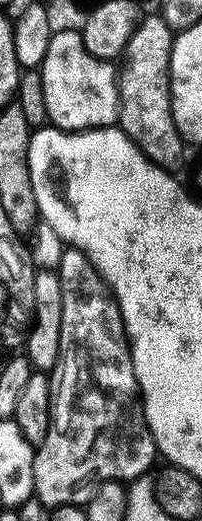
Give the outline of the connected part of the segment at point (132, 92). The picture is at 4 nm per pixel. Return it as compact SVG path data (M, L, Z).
M146 16L135 29L129 43L123 49L121 62L117 69L119 83L119 119L118 128L138 149L155 165L160 165L168 171L174 170L174 165L183 157L185 142L173 123L173 107L171 106L171 48L175 38L173 30L163 22L162 16Z

